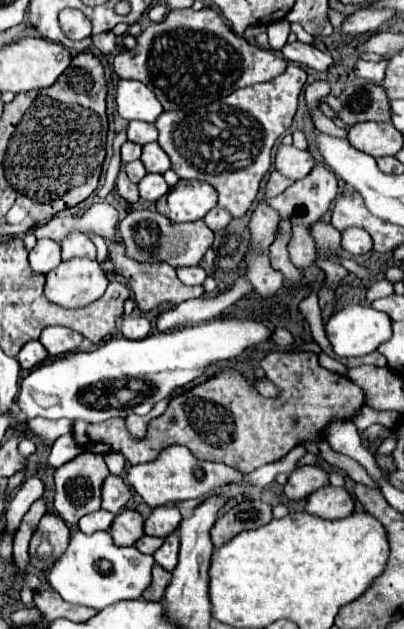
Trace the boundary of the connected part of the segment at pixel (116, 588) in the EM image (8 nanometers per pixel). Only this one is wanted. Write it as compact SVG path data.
M97 531L93 535L73 533L67 551L55 561L55 567L47 571L47 583L67 601L75 605L85 605L95 611L105 609L123 599L139 599L145 587L151 583L151 567L155 559L137 551L137 547L117 547L107 531Z

